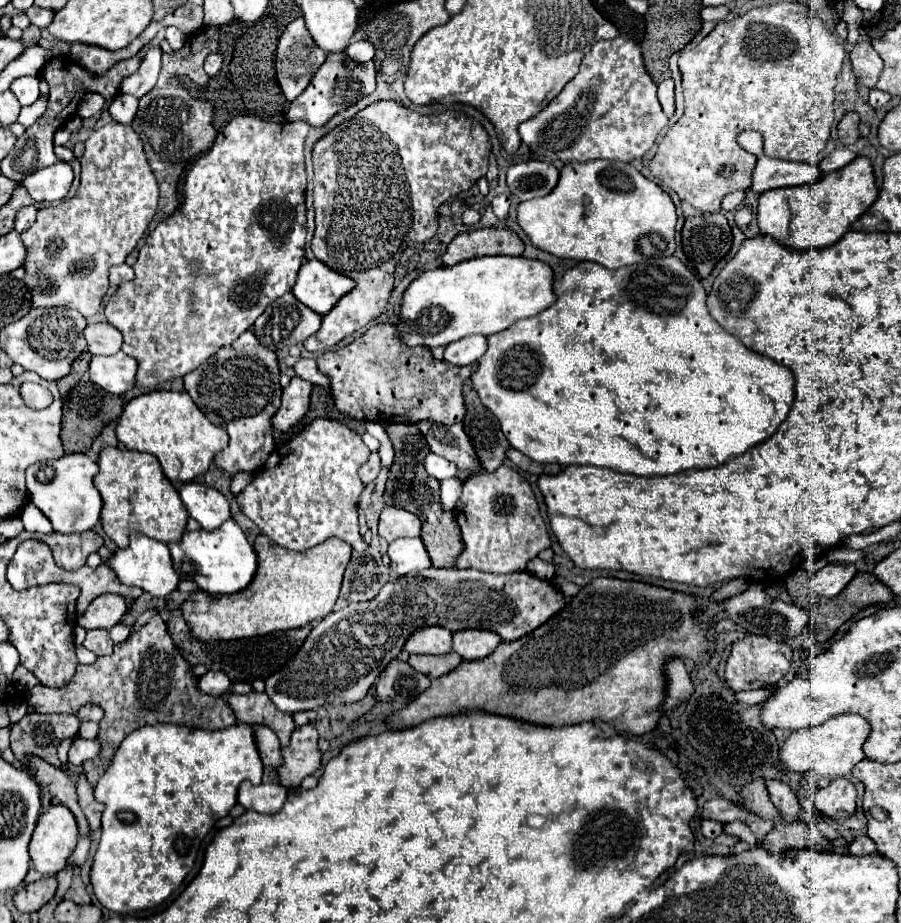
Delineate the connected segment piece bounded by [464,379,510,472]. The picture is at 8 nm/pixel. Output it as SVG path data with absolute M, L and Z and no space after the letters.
M470 379L464 384L464 400L466 400L464 430L470 436L478 452L478 458L482 460L482 472L494 472L498 466L502 466L510 444L500 430L498 418L480 402L478 392L472 388Z

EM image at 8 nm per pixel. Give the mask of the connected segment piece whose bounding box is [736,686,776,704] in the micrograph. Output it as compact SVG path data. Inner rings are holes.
M768 686L762 690L752 690L752 692L736 692L736 700L742 704L762 704L762 700L766 700L766 696L770 696L776 688Z

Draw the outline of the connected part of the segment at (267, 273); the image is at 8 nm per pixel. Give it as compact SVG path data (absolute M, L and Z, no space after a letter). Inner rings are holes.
M238 114L232 118L216 136L214 146L198 158L198 162L192 166L192 170L186 176L184 182L184 204L162 224L156 226L156 230L146 238L146 244L140 248L138 262L134 264L136 278L130 284L122 284L118 292L110 298L106 304L106 320L118 328L124 336L122 352L130 354L138 360L138 376L136 386L152 388L160 382L174 380L180 376L186 376L198 364L206 362L210 356L214 356L222 346L232 344L242 332L246 332L254 320L266 310L270 302L274 302L278 296L292 290L296 282L296 274L304 262L304 242L306 242L306 206L304 206L304 192L306 192L306 170L304 170L304 140L308 134L308 124L304 120L296 122L270 122L262 120L252 114Z

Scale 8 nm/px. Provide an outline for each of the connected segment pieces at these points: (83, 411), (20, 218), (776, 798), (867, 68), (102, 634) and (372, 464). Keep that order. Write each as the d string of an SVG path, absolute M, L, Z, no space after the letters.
M78 382L68 398L64 400L64 416L62 416L62 444L64 452L88 452L92 440L100 434L102 424L96 422L96 414L100 408L112 410L112 414L120 416L122 400L118 396L104 394L94 384Z
M26 206L26 208L22 208L18 214L16 214L16 232L20 234L20 232L24 232L24 230L28 230L32 224L34 224L34 220L36 220L36 206Z
M768 780L766 786L768 786L768 794L770 794L772 804L780 810L784 820L788 820L788 822L798 820L798 814L802 812L802 808L796 800L794 790L788 784L784 784L782 780Z
M868 40L856 44L856 48L850 52L850 62L856 80L868 88L874 88L882 72L882 58Z
M88 630L86 632L86 638L84 638L84 646L94 652L96 656L104 656L104 654L110 654L114 644L108 636L108 630Z
M372 452L370 458L368 458L368 462L362 464L362 468L360 468L358 474L360 474L360 480L364 484L370 484L378 476L378 472L380 472L380 456L378 456L378 452Z

